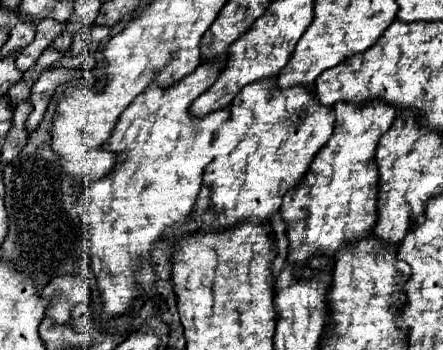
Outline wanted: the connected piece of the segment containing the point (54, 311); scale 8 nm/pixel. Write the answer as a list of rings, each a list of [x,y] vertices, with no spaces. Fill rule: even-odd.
[[[59,276],[41,290],[41,296],[49,300],[45,316],[55,324],[65,324],[71,308],[89,298],[89,286],[79,276]]]

